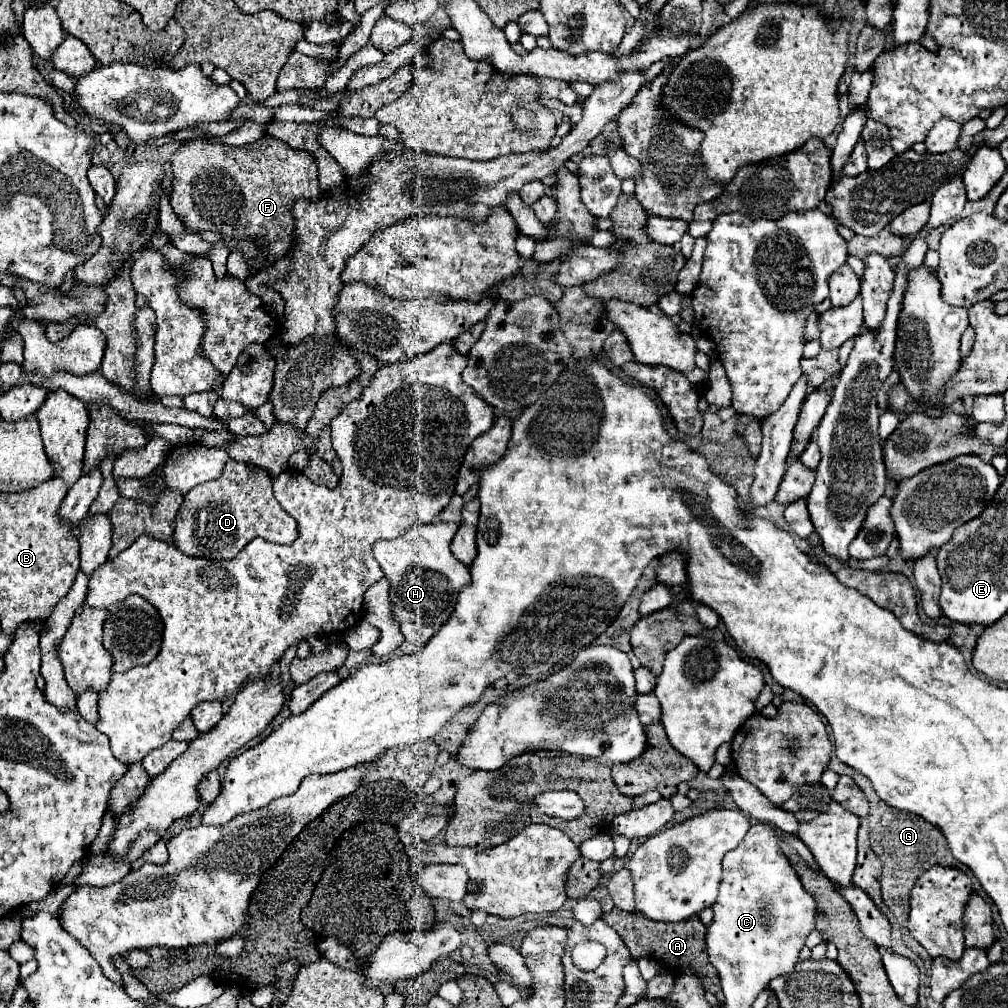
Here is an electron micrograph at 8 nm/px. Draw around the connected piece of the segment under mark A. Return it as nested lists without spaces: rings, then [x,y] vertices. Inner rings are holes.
[[[612,908],[612,912],[602,914],[604,922],[610,924],[626,942],[632,958],[642,958],[642,956],[650,956],[654,958],[654,962],[658,962],[660,968],[664,968],[668,974],[678,976],[684,974],[686,970],[690,970],[692,974],[696,974],[704,986],[706,992],[712,992],[720,1004],[724,1004],[724,994],[718,982],[718,974],[714,970],[714,966],[710,966],[708,962],[708,954],[706,954],[706,942],[704,942],[704,934],[706,934],[706,926],[700,922],[698,916],[692,916],[688,920],[682,922],[656,922],[650,920],[638,912],[622,912],[618,908]]]

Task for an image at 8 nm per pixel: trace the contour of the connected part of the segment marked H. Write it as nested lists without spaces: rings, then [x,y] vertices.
[[[456,522],[416,524],[396,540],[380,540],[374,544],[374,558],[392,584],[394,618],[418,620],[422,624],[440,628],[456,606],[456,594],[470,582],[470,568],[462,564],[450,550],[450,542],[458,530]]]

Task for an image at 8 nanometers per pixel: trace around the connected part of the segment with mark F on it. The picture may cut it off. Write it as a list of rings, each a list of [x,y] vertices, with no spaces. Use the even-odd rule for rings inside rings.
[[[262,134],[256,142],[244,144],[244,146],[228,146],[222,142],[202,142],[194,140],[188,146],[182,146],[172,156],[172,194],[170,204],[178,220],[184,224],[188,232],[214,232],[220,234],[224,240],[250,240],[258,242],[262,240],[262,254],[268,262],[276,262],[286,256],[286,252],[292,246],[296,222],[292,214],[292,206],[296,198],[306,198],[310,202],[318,200],[318,194],[322,194],[318,186],[318,166],[310,152],[306,150],[294,150],[286,142]]]

